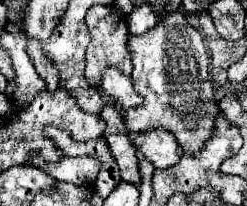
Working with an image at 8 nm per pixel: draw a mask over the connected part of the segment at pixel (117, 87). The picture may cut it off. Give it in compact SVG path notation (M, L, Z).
M108 66L102 74L102 82L100 88L110 94L112 98L116 98L116 102L120 104L120 114L132 106L138 106L142 102L142 96L134 90L132 86L132 78L124 76L118 68Z

